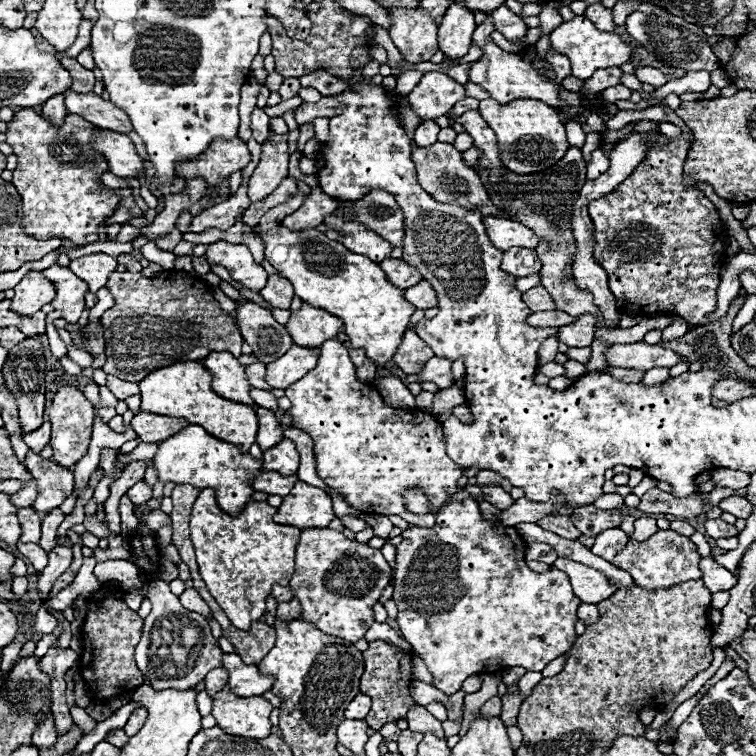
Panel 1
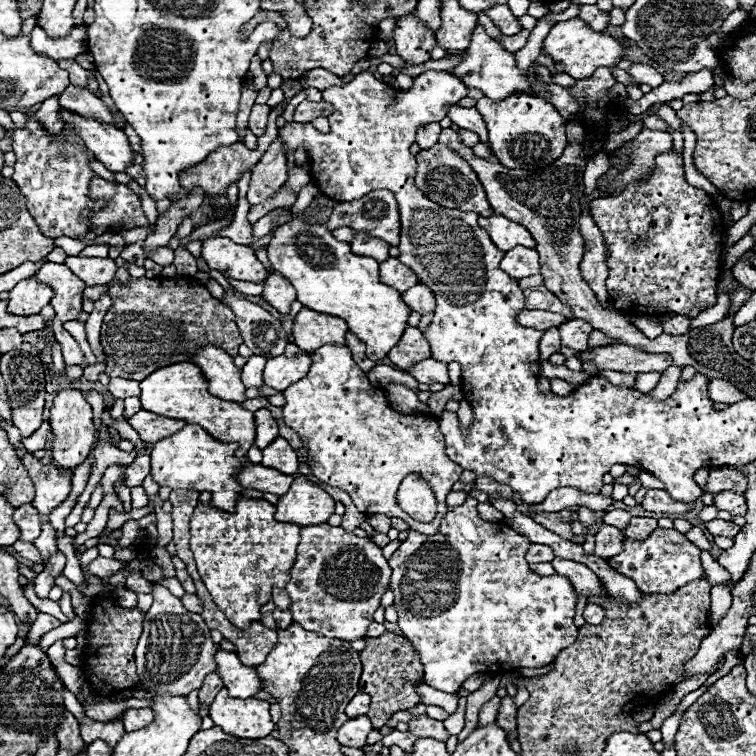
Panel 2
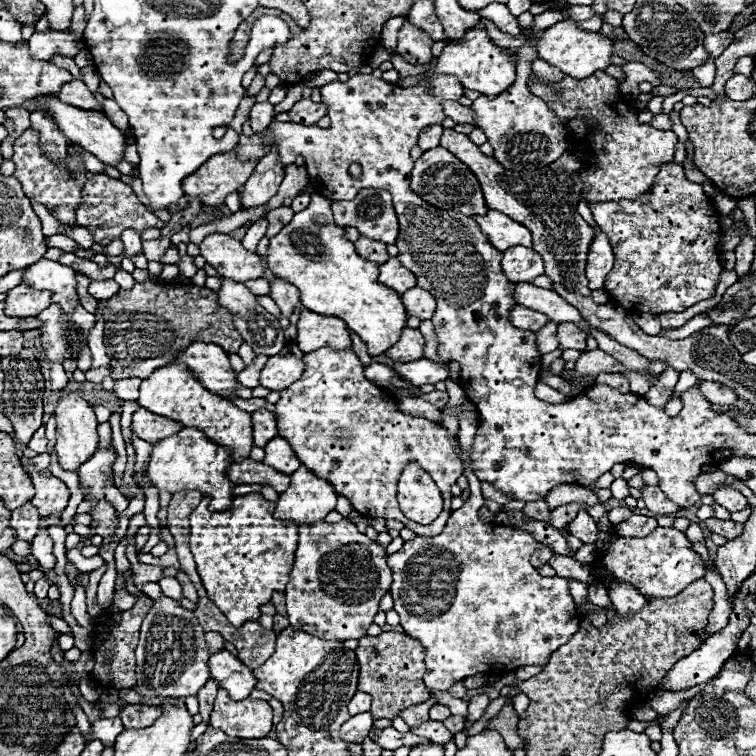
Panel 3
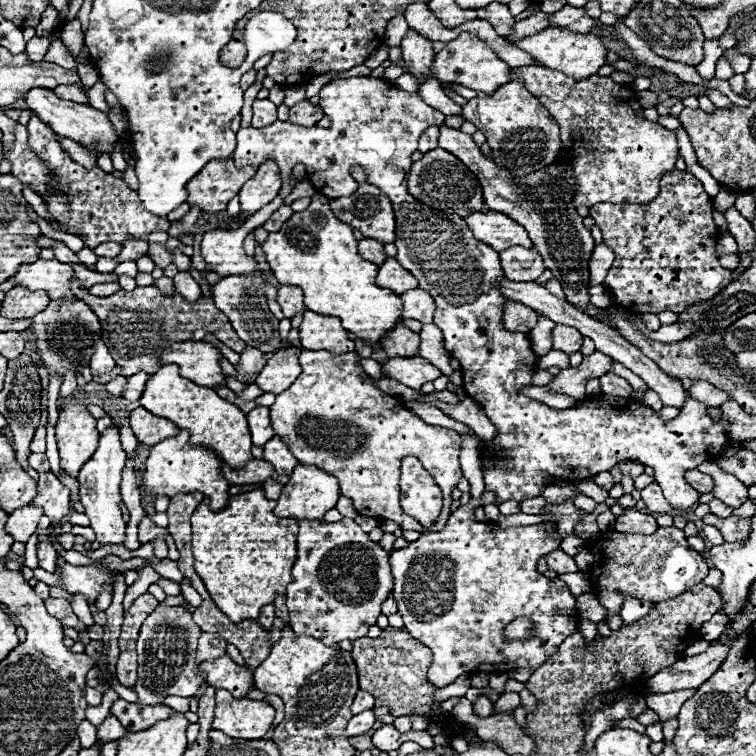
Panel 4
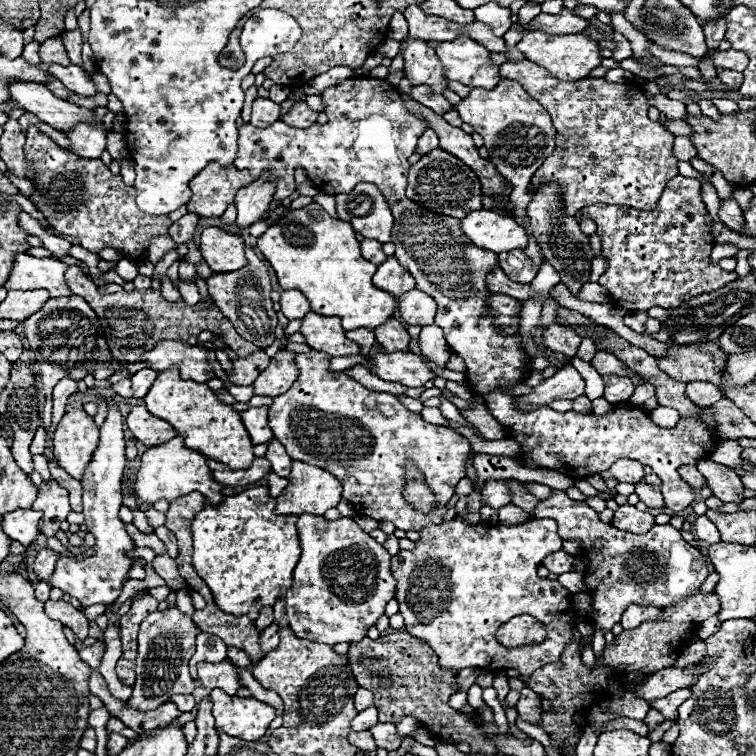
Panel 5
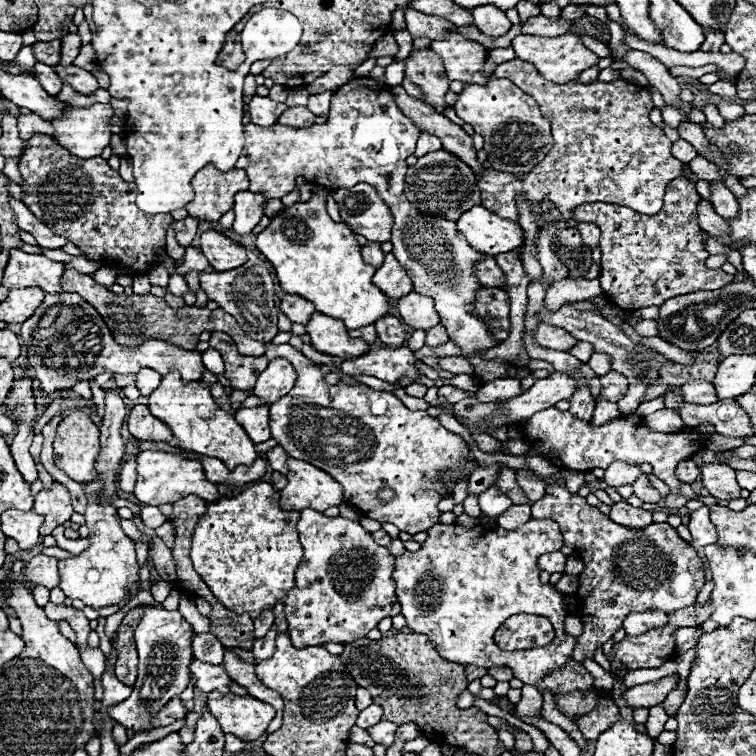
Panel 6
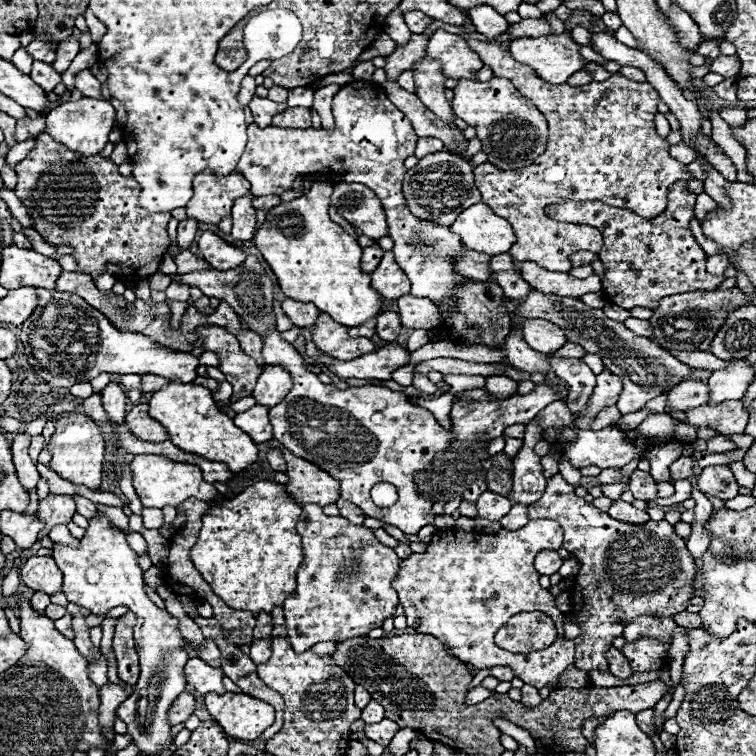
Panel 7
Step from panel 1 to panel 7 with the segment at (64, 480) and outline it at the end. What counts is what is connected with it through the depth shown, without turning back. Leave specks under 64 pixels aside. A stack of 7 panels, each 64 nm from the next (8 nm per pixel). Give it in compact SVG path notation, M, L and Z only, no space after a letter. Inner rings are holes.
M50 494L38 504L38 518L44 522L44 528L40 530L38 538L44 538L58 524L72 522L74 514L76 514L76 502L72 496Z

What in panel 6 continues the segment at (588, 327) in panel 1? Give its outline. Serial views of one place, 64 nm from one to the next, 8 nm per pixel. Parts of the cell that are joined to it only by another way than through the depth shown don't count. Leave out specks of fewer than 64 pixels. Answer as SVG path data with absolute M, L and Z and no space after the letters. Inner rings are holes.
M540 322L532 334L532 340L534 344L538 344L540 348L546 348L546 350L560 350L560 352L568 352L576 340L562 328L556 328L552 324L544 324Z

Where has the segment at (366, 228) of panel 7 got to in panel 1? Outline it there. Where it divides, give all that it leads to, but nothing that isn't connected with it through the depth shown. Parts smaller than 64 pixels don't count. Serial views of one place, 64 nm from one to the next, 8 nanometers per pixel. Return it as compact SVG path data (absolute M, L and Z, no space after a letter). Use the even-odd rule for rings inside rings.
M374 188L356 206L346 210L350 218L356 216L360 224L374 230L378 236L388 240L392 246L400 246L404 238L404 216L394 196Z

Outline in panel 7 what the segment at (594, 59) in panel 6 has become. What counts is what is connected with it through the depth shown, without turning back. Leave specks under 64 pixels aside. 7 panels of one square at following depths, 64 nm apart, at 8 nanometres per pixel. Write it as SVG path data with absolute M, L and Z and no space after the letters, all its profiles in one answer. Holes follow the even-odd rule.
M566 34L516 38L510 42L509 52L515 60L534 68L534 72L550 84L564 84L588 62L578 52L578 44Z

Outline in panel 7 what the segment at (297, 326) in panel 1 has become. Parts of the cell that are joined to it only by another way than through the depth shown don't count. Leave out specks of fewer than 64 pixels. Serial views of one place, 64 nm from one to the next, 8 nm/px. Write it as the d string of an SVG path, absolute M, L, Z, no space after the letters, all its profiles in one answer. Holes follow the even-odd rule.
M320 314L318 322L310 330L318 350L338 360L354 360L362 354L378 350L378 346L366 336L352 338L348 330L342 324L336 324L328 314Z

